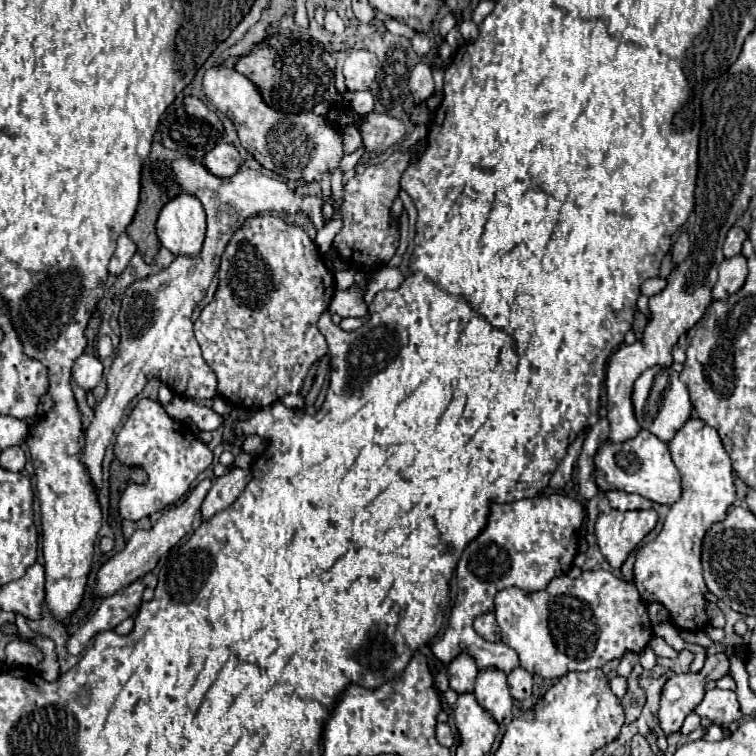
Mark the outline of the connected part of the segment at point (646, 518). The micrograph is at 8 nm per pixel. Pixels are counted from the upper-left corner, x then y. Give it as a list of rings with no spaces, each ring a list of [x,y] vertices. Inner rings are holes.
[[[610,510],[608,514],[600,514],[594,526],[594,534],[602,556],[608,560],[612,568],[620,568],[626,556],[642,542],[642,538],[656,526],[656,522],[658,522],[658,516],[654,510],[632,510],[632,512]]]

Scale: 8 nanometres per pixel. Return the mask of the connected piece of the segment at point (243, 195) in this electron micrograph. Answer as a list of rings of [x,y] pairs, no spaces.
[[[190,158],[174,160],[172,170],[182,184],[182,188],[196,196],[208,216],[208,232],[204,246],[196,258],[182,258],[178,256],[168,268],[134,280],[122,298],[120,308],[120,344],[114,356],[114,362],[110,366],[110,372],[106,374],[106,394],[94,408],[94,418],[90,426],[86,428],[84,448],[80,454],[80,462],[84,464],[90,484],[94,486],[94,492],[100,494],[102,488],[102,458],[106,452],[106,446],[110,444],[114,430],[118,428],[124,410],[130,406],[130,402],[144,390],[146,382],[151,378],[159,378],[170,383],[175,395],[188,398],[188,400],[202,400],[202,398],[214,398],[216,396],[216,376],[206,366],[200,346],[194,338],[194,324],[192,324],[192,312],[198,306],[198,302],[206,296],[206,290],[220,266],[220,256],[226,248],[226,242],[238,230],[238,226],[254,214],[268,212],[268,210],[284,210],[284,212],[298,212],[308,210],[310,218],[316,228],[322,228],[322,198],[308,196],[300,198],[294,194],[284,182],[266,176],[258,170],[240,170],[234,174],[234,178],[214,178],[202,164],[192,162]]]

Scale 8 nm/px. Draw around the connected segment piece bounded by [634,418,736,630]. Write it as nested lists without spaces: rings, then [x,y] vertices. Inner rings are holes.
[[[690,418],[670,440],[670,454],[674,464],[678,466],[682,474],[682,498],[670,506],[670,512],[664,520],[662,532],[648,544],[644,544],[636,552],[636,562],[634,562],[634,584],[638,588],[638,594],[644,602],[658,602],[670,612],[670,622],[680,628],[680,630],[696,630],[702,626],[702,612],[704,612],[704,628],[708,628],[710,620],[706,614],[706,584],[702,576],[702,540],[706,532],[714,526],[714,522],[722,522],[726,518],[728,508],[736,500],[736,490],[734,490],[734,472],[730,464],[730,456],[726,454],[718,432],[710,426],[706,426],[702,420]]]

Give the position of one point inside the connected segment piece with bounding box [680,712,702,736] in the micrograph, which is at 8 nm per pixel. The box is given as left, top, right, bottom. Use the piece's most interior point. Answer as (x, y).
(692, 722)

